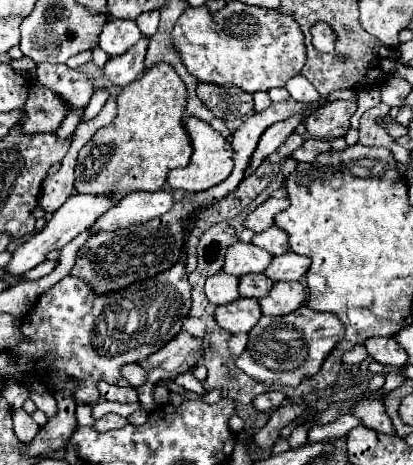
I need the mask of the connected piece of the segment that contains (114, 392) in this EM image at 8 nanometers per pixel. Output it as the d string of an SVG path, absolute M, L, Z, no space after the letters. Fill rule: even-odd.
M104 380L98 382L98 390L100 390L100 396L104 400L110 400L110 402L136 402L138 400L138 392L136 388L122 388L122 386L116 386L116 384L106 384Z

